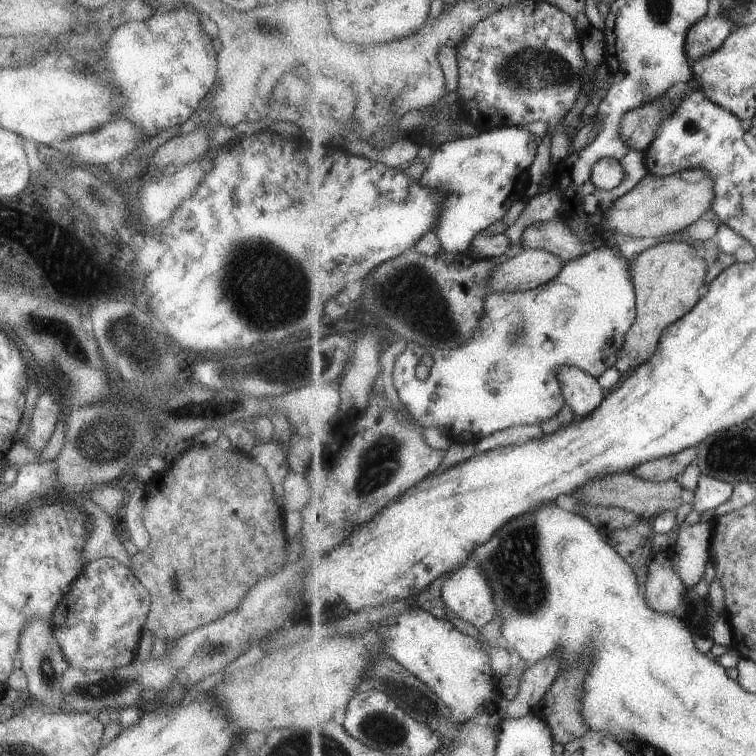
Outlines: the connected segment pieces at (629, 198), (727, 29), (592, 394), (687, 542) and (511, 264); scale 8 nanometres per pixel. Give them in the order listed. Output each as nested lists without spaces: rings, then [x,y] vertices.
[[[706,169],[685,170],[667,177],[648,173],[634,190],[616,201],[614,208],[605,218],[602,230],[641,239],[660,238],[690,228],[704,218],[708,208],[713,208],[716,199],[715,180]]]
[[[706,17],[689,34],[687,47],[692,64],[720,50],[735,32],[735,22],[723,17]]]
[[[563,366],[559,370],[567,404],[575,418],[585,419],[595,412],[606,400],[606,390],[598,382],[598,377],[580,367]]]
[[[712,521],[695,525],[684,522],[680,528],[678,541],[674,545],[674,568],[692,590],[702,582],[713,555],[714,524]]]
[[[528,249],[519,254],[517,257],[512,257],[508,262],[501,264],[493,271],[491,278],[490,294],[496,291],[499,293],[529,291],[539,286],[552,282],[563,273],[567,262],[560,256],[553,252],[544,249]]]

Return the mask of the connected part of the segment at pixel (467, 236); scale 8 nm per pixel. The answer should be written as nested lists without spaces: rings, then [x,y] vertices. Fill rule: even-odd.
[[[513,126],[460,137],[437,148],[421,180],[425,185],[442,187],[449,192],[441,222],[434,230],[441,240],[440,252],[468,254],[476,236],[508,214],[512,208],[509,201],[524,198],[532,180],[529,170],[536,162],[538,145],[539,138],[530,130]]]

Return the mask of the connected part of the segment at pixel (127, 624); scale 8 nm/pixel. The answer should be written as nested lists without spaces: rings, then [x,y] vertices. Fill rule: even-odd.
[[[102,557],[83,568],[53,614],[52,630],[69,666],[82,670],[119,669],[137,655],[151,594],[119,560]]]

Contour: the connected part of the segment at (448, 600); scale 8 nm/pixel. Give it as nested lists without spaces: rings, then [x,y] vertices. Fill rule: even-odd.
[[[462,567],[443,583],[442,598],[445,604],[464,620],[482,630],[496,618],[499,606],[495,590],[482,567]]]

